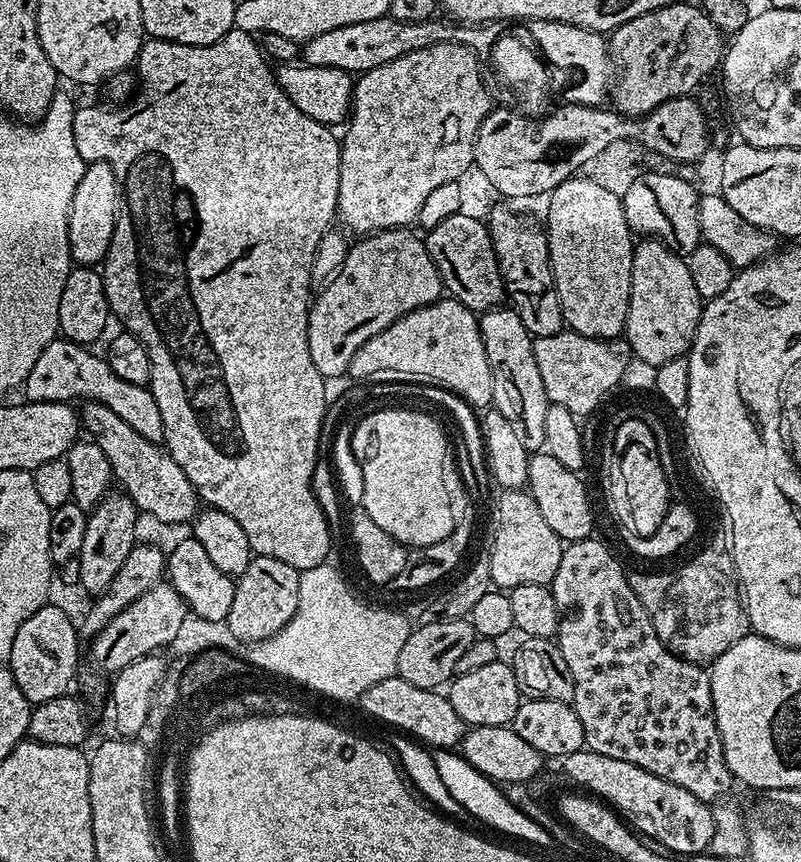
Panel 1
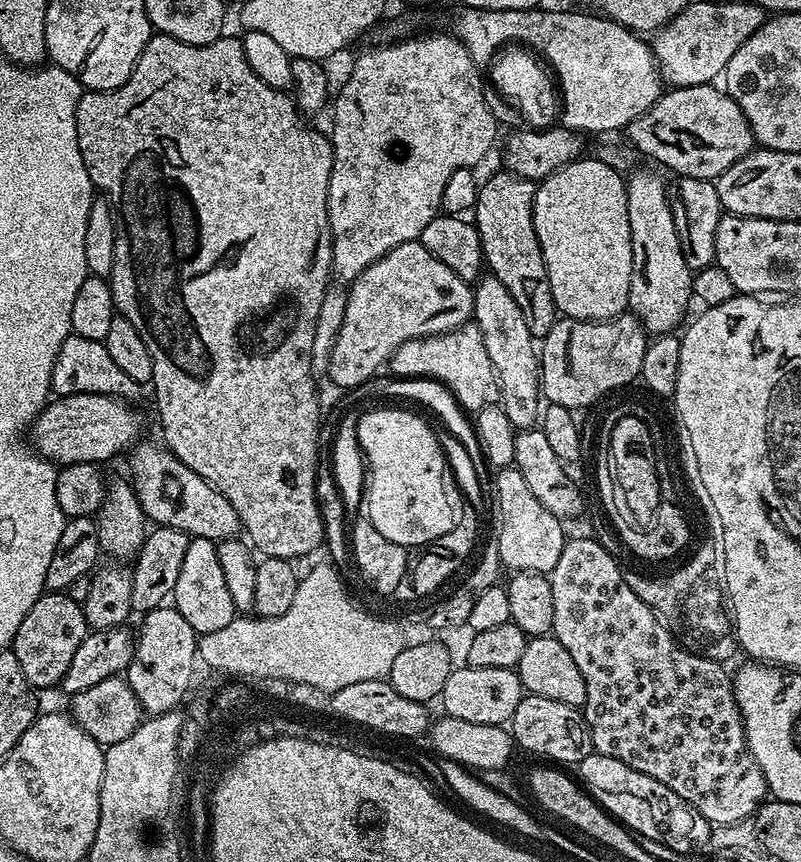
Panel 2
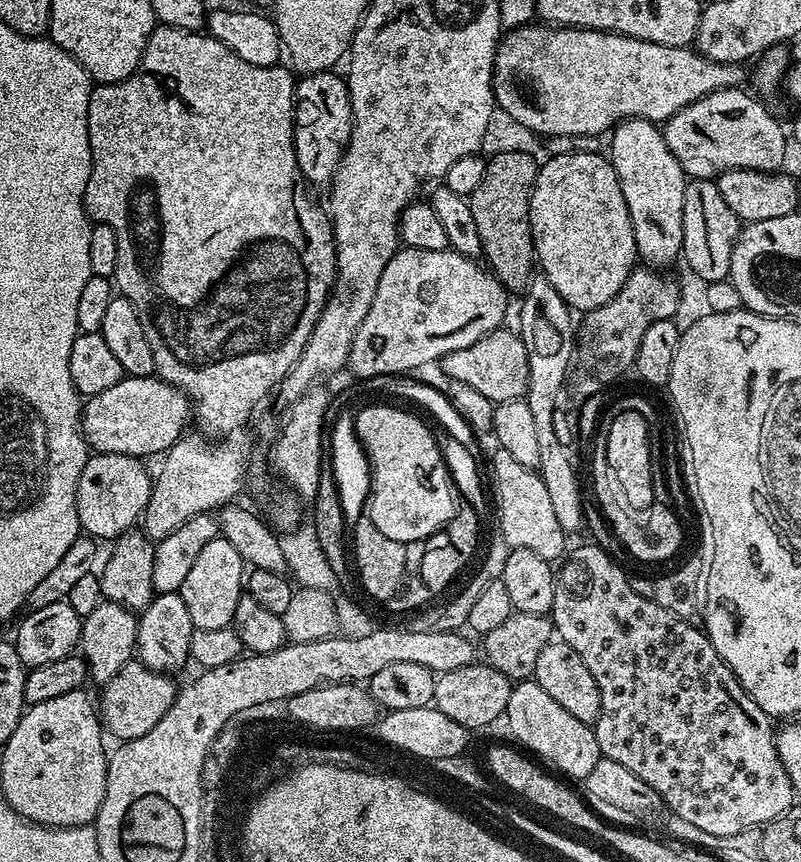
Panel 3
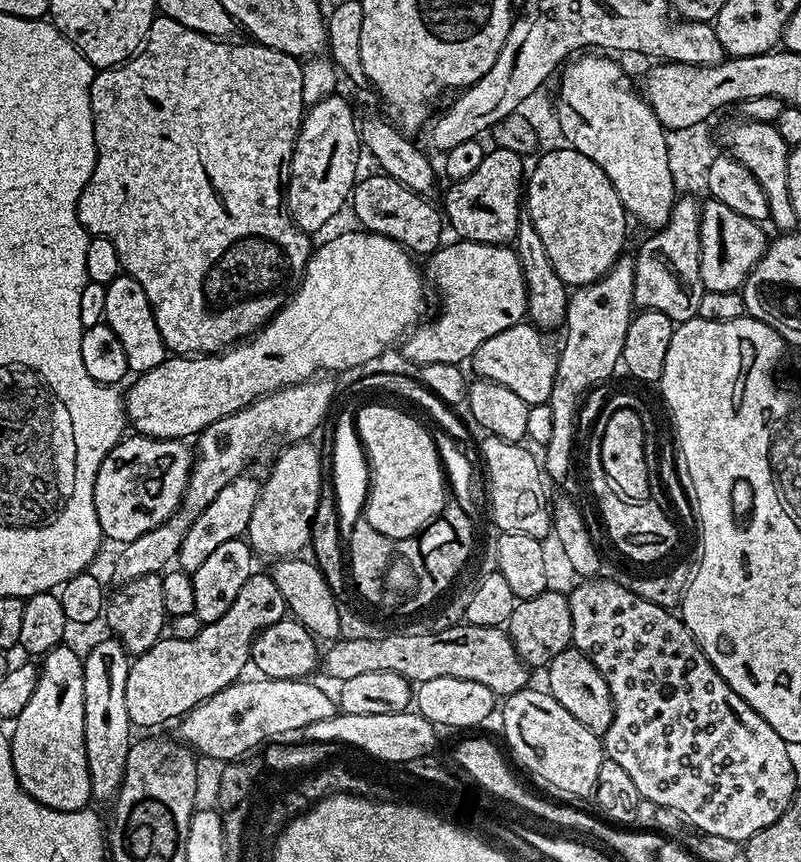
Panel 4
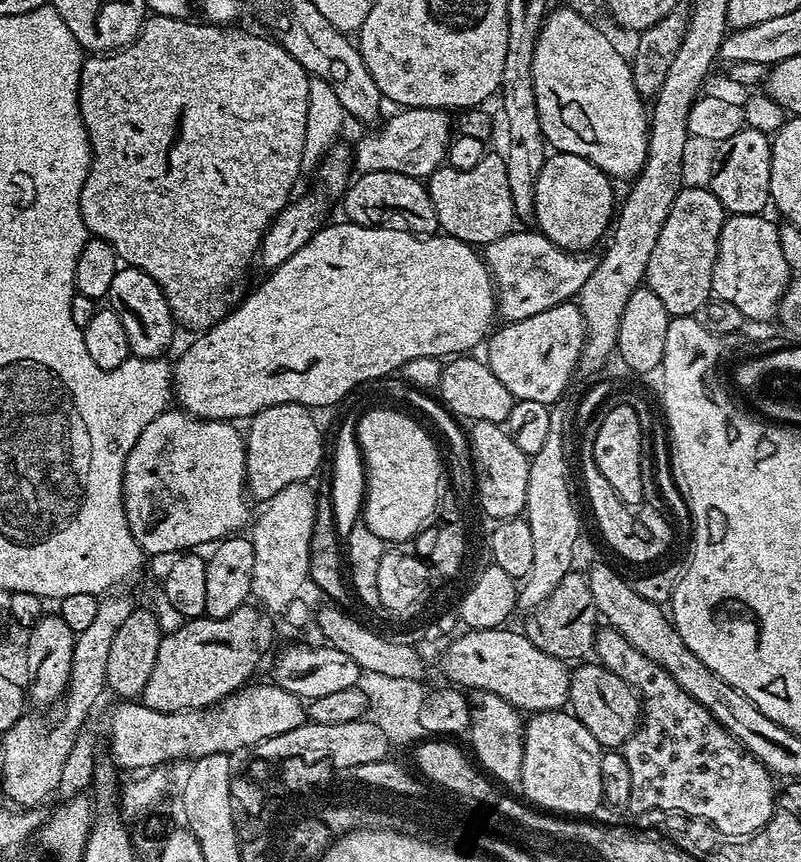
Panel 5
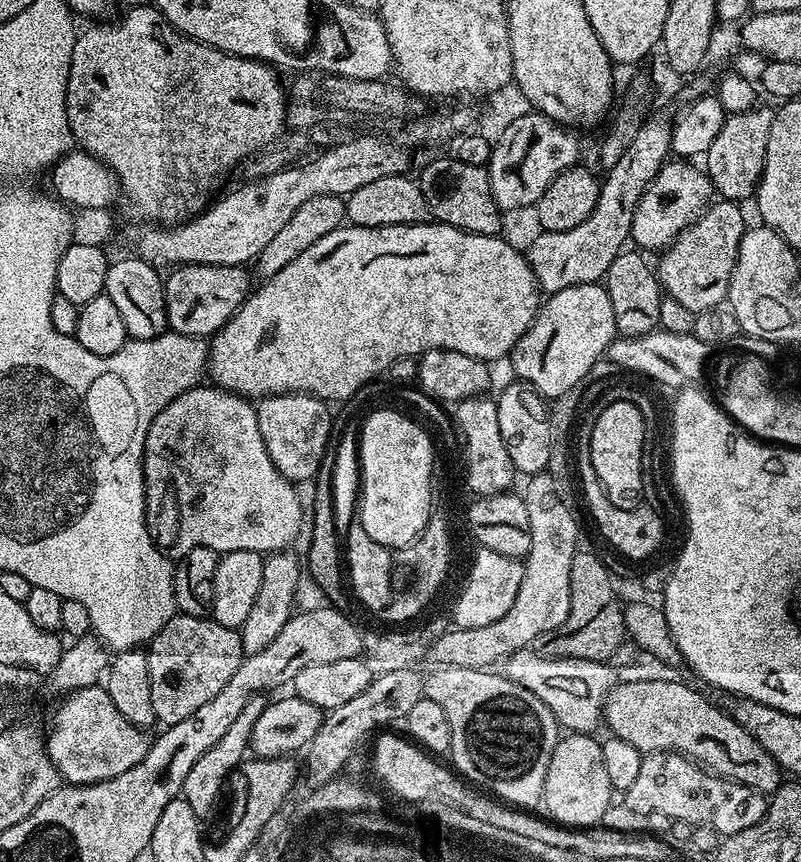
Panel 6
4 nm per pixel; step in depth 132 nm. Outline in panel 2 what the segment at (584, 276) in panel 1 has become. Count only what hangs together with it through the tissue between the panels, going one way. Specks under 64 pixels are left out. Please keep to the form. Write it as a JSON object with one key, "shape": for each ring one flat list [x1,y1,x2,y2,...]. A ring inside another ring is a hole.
{"shape":[[593,158,563,164,536,185,534,234,542,246,557,313,570,320,613,320,628,308,632,239,625,177]]}

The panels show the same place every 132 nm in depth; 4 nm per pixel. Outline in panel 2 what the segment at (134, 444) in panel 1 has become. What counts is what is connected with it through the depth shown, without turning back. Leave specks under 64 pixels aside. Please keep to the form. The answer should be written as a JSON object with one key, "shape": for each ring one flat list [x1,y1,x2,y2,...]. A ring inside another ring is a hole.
{"shape":[[140,442,131,449,132,476,130,483,136,489,136,497,145,517,153,525,162,528,182,530,190,538,210,538,217,542,235,540,242,529,238,513,210,482,206,482,194,470,186,467,167,447,155,448,152,444]]}

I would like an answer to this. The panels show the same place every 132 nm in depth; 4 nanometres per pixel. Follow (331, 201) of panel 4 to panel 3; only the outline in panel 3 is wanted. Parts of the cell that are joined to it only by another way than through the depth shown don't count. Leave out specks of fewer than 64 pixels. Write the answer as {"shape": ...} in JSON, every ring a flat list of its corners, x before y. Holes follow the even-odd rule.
{"shape":[[339,71,309,72,294,84,294,123,292,141,300,175,309,185,331,185,332,175,344,157,344,147,352,133,352,107,348,82]]}

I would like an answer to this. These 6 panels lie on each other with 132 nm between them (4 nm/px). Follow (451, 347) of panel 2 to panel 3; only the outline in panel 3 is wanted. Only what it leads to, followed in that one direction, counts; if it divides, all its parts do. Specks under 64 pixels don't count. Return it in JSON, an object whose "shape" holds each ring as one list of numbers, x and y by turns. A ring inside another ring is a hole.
{"shape":[[504,326,495,328,489,336,478,338,474,346,465,346,463,350,454,350,454,354,446,354,444,359,439,361,438,368,445,372,448,380,464,382,496,404,527,397,526,346,519,334,515,331,507,332,506,329]]}

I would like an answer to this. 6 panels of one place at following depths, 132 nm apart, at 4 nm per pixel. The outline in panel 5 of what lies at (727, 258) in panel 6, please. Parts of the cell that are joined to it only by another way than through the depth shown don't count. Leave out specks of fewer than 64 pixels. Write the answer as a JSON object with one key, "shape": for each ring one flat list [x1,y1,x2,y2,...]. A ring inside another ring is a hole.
{"shape":[[685,186,680,189,678,198,674,198,674,206,670,206,670,214,666,214,666,226,662,226,662,234,658,234,654,254,650,254,644,275,646,287,658,294,669,317,695,316,698,306,705,304,712,296,718,238,725,219,722,202,718,202,706,186]]}

